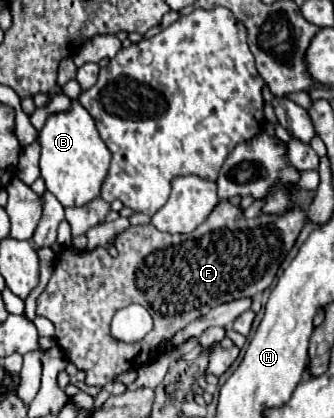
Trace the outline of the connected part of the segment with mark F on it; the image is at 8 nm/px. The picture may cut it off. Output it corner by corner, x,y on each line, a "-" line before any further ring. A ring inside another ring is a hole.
219,201
213,213
205,219
205,223
193,233
171,235
171,233
157,231
153,225
141,225
141,227
131,225
115,239
115,247
119,251
115,259
103,247
97,247
93,251
83,251
83,253
75,249
61,251
45,291
37,299
37,315
47,317
55,325
57,343
67,353
69,361
73,361
77,369
87,371
85,383
105,387
117,375
131,369
139,369
141,365
149,363
147,361
149,357
161,353
163,347
171,341
171,337
179,329
187,327
193,319
199,319
199,315
205,315
213,307
229,303
233,299
253,297
257,293
263,293
273,283
277,269
281,267
291,247
295,245
297,235
305,223
307,223
307,213
301,207
291,207
281,215
263,213
255,219
247,219
243,215
243,209
239,209
237,205
229,201
-
131,303
145,305
155,319
155,327
141,341
143,345
139,353
137,353
137,343
125,345
111,339
109,335
109,325
115,311

